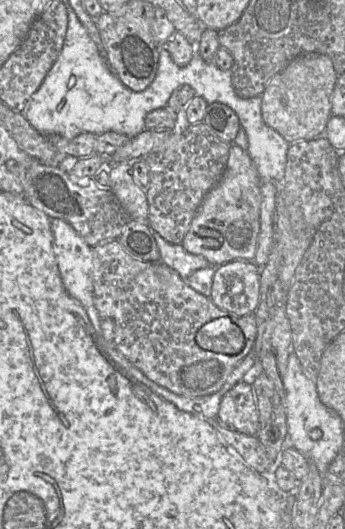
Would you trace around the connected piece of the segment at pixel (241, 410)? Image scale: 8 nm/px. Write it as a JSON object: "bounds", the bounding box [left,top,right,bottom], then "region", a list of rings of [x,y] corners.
{"bounds":[217,382,259,436],"region":[[[238,382],[222,398],[217,420],[237,432],[256,436],[259,430],[259,413],[252,386]]]}

